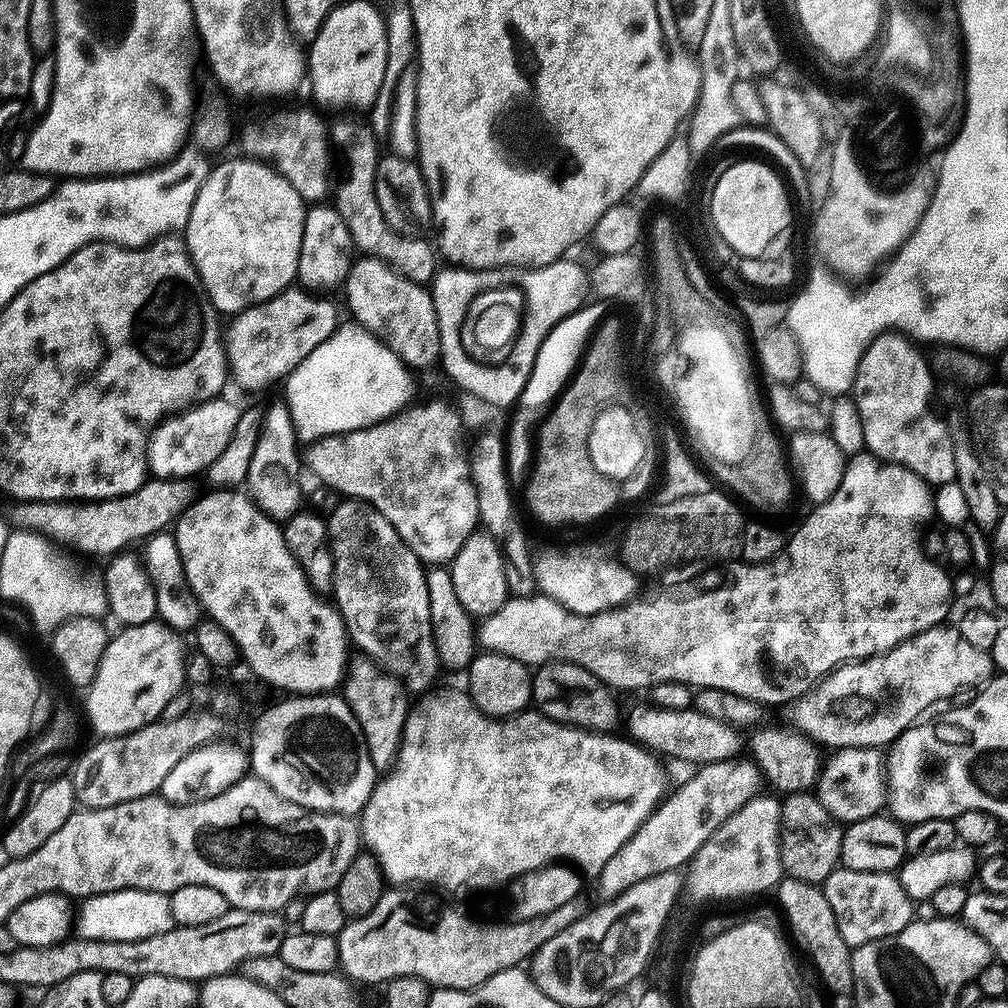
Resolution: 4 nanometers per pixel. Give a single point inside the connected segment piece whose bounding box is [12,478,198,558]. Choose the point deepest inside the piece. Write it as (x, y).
(97, 527)

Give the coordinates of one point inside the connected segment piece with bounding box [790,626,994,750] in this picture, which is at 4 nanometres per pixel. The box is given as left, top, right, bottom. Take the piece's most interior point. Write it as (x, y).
(869, 703)

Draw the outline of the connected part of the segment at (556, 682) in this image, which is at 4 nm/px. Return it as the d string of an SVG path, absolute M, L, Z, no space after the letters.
M549 662L532 672L532 704L535 711L551 720L571 724L574 728L583 728L585 732L612 734L617 731L616 723L621 723L622 712L616 705L613 689L600 683L594 674L590 674L577 664Z

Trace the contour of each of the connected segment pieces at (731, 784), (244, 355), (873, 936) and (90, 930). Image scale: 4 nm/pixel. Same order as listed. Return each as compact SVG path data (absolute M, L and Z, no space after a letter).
M739 759L713 762L695 769L696 772L660 809L653 811L648 819L640 825L639 830L620 847L620 850L606 862L606 866L598 873L600 880L600 892L603 899L613 900L623 888L634 886L651 876L657 876L663 872L680 870L691 861L703 844L712 839L712 835L738 811L746 802L750 802L761 791L762 772L755 763L739 764Z
M296 286L278 293L274 298L263 300L261 304L243 308L229 320L232 321L226 324L222 332L226 368L230 373L231 383L233 380L238 387L245 388L248 392L260 392L263 388L270 387L275 380L283 381L288 373L294 371L323 340L330 338L330 334L338 327L336 308L328 298L317 298Z
M840 866L824 880L822 887L830 910L834 910L838 930L851 949L897 936L914 919L914 902L891 872L859 872Z
M125 888L123 892L103 892L101 896L89 896L81 904L84 905L78 908L78 932L86 939L152 940L163 937L163 932L174 928L172 901L163 892Z

